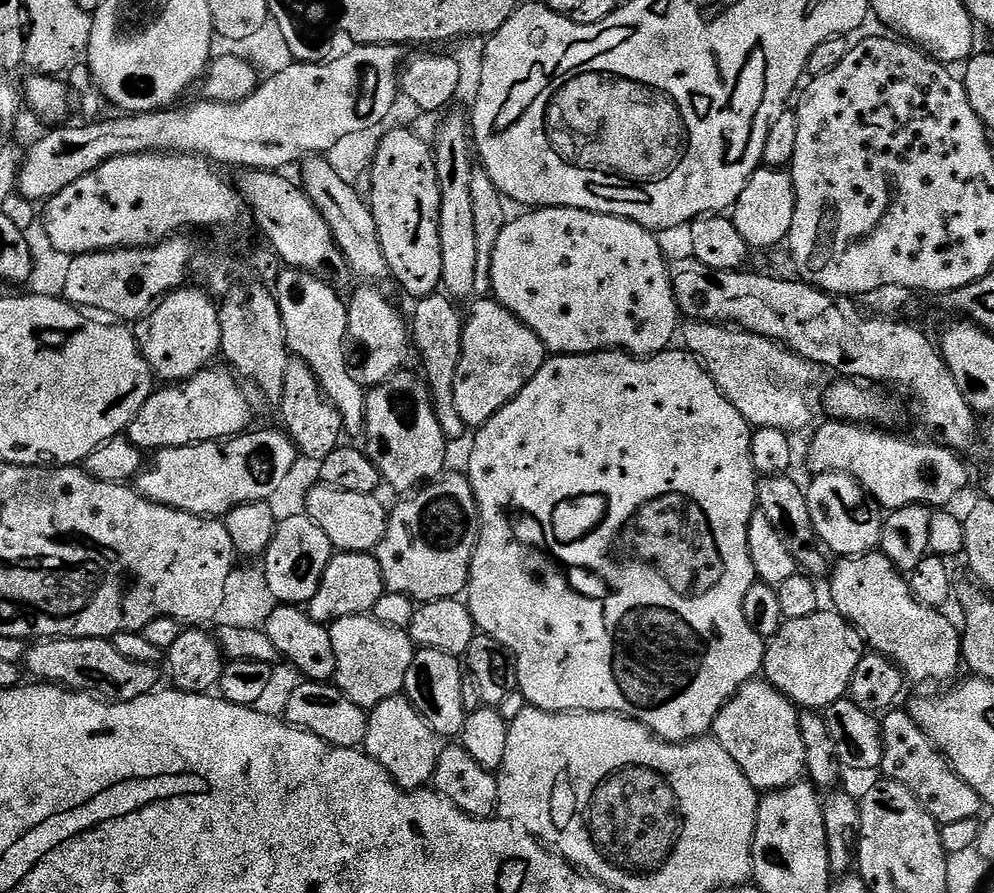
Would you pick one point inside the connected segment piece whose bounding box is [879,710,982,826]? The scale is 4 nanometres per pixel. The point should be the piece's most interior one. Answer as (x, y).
(908, 757)

